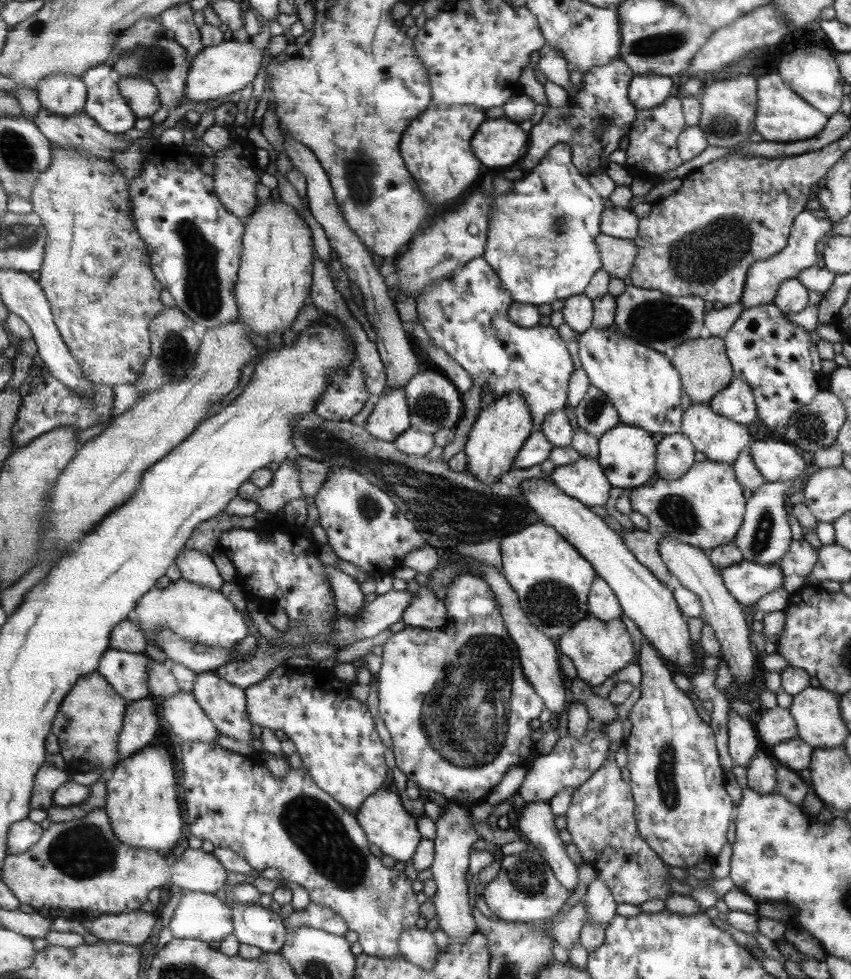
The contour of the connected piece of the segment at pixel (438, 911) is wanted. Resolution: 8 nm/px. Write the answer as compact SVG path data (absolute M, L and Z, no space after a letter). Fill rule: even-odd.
M440 802L439 819L435 824L435 838L433 860L429 864L432 873L431 879L435 883L435 894L431 896L431 903L435 907L435 916L438 928L447 935L449 943L465 943L473 933L477 932L474 918L475 912L469 907L469 896L465 876L468 872L469 852L471 844L479 838L479 833L469 819L469 808L453 802Z

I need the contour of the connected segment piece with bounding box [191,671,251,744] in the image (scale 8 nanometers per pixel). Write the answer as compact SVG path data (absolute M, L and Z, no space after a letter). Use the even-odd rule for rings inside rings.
M207 671L196 673L191 692L219 734L249 744L251 721L245 718L243 689Z

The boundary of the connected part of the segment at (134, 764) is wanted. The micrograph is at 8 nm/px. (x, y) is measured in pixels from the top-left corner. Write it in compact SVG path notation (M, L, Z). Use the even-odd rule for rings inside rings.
M153 738L149 744L113 768L107 782L108 804L105 809L119 841L134 849L151 849L168 856L169 848L179 840L183 818L179 802L175 804L177 792L171 764L167 746Z

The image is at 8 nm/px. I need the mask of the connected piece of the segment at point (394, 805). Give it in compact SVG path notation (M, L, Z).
M387 788L377 789L375 794L365 798L363 805L359 805L354 815L359 821L361 830L368 835L369 842L373 846L377 846L382 854L393 858L394 861L405 863L416 852L416 846L422 838L417 832L415 817L409 816L403 810L401 800L395 792L391 792Z

